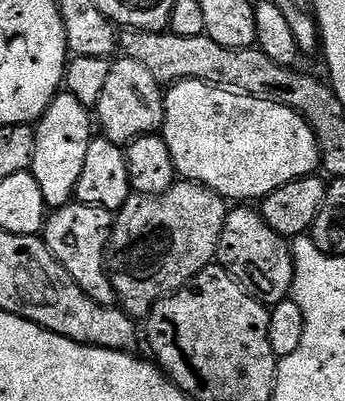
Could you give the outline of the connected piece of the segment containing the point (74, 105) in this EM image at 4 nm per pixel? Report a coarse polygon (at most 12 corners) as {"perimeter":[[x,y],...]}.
{"perimeter":[[60,92],[34,132],[32,173],[66,206],[88,157],[92,114]]}

